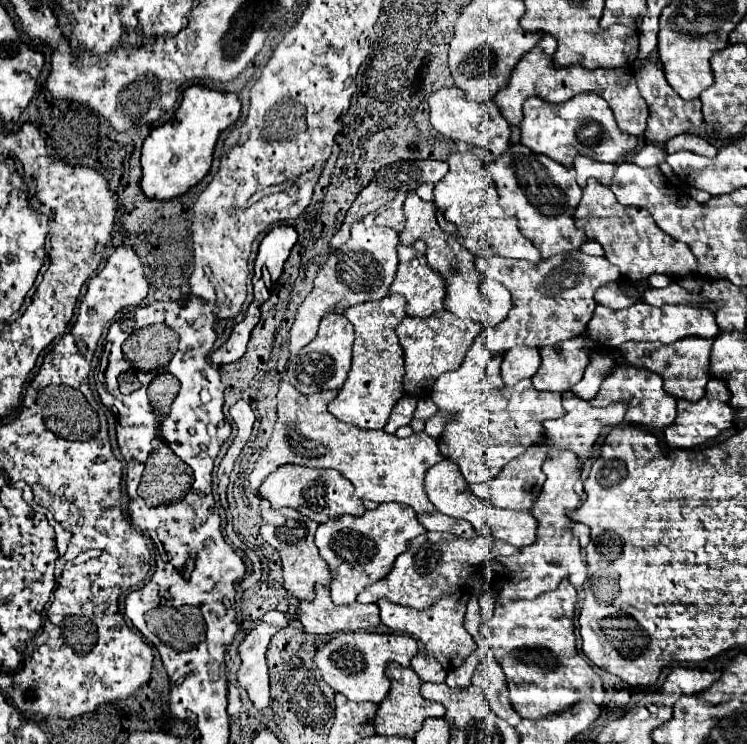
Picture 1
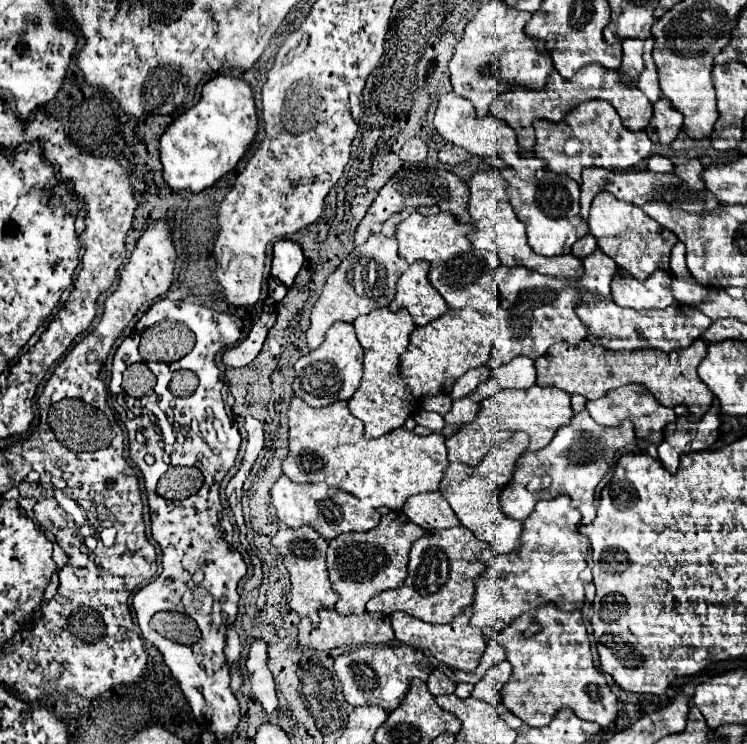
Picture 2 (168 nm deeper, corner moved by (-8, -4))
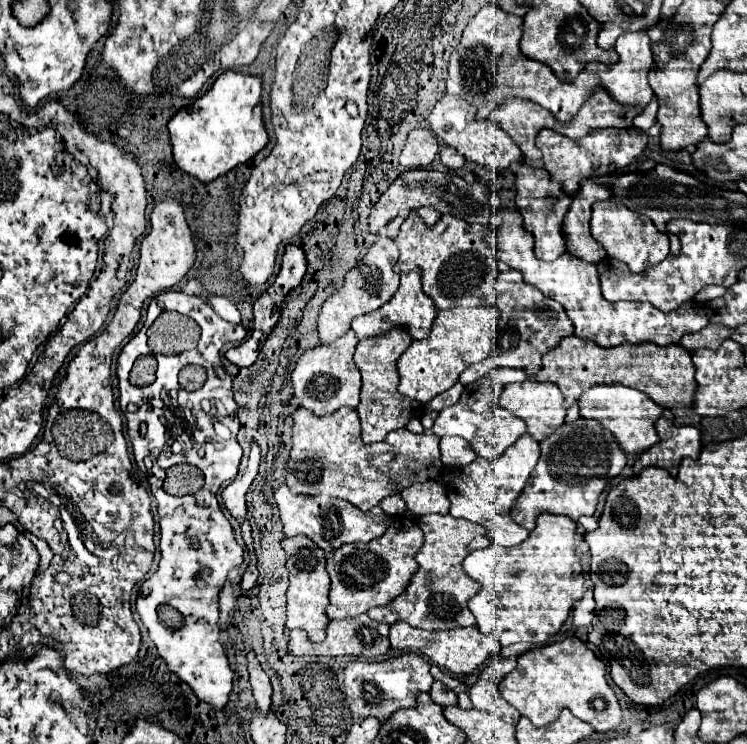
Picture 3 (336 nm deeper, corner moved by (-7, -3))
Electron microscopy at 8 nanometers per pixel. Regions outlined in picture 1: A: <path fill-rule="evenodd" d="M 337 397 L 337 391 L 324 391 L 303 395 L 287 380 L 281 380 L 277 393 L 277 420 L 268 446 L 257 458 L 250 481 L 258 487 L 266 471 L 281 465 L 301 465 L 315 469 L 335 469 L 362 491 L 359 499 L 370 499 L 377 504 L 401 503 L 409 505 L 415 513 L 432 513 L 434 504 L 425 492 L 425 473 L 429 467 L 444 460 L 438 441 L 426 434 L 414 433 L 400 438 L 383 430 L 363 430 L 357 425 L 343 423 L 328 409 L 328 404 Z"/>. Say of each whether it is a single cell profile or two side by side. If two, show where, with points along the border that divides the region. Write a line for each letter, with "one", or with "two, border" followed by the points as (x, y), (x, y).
A: one

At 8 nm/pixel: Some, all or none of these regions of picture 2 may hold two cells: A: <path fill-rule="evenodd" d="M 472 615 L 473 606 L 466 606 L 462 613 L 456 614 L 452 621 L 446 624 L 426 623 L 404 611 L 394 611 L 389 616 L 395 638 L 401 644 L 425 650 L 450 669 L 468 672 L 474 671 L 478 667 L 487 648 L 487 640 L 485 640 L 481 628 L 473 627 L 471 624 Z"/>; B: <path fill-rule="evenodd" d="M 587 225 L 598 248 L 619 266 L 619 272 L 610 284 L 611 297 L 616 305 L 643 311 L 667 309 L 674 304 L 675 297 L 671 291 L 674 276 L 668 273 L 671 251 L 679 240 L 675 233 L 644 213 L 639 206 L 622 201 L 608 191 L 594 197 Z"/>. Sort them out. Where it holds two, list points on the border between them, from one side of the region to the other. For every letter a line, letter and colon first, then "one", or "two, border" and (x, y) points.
A: one
B: two, border (619, 270), (626, 271), (638, 280), (646, 278), (654, 271), (660, 270), (667, 274)

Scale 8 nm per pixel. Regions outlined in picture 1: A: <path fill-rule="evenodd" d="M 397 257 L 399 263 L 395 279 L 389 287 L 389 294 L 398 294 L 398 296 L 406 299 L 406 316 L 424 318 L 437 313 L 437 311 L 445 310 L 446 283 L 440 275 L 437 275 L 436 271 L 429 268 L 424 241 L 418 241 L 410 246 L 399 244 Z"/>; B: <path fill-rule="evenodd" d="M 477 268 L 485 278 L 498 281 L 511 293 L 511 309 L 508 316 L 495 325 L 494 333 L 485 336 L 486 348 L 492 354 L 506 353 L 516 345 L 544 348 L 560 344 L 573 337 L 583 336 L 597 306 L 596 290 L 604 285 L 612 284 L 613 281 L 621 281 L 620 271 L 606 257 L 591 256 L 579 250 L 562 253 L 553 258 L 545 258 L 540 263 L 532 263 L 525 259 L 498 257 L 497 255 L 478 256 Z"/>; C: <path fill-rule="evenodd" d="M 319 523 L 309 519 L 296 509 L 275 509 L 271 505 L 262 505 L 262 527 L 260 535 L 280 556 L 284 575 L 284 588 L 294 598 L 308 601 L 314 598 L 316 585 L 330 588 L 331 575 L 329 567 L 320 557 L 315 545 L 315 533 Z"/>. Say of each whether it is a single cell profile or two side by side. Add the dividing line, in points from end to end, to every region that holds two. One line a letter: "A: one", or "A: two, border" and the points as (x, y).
A: one
B: one
C: one

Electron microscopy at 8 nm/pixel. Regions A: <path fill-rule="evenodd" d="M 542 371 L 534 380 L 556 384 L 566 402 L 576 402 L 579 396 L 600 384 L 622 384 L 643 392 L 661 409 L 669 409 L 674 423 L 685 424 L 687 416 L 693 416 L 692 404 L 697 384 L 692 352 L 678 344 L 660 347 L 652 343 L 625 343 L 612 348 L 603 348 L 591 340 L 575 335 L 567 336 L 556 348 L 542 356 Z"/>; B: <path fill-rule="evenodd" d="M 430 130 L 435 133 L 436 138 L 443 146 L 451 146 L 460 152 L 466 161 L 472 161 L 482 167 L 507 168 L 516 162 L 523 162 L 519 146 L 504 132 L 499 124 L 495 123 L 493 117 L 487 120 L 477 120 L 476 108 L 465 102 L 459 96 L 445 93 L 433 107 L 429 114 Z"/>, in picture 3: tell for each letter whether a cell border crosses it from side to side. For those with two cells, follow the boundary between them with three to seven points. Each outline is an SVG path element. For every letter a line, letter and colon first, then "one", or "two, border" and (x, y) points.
A: one
B: one

